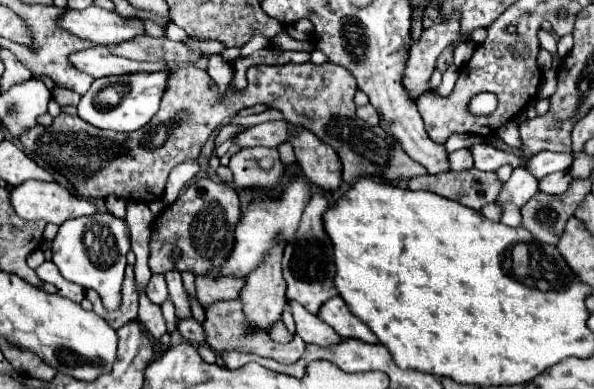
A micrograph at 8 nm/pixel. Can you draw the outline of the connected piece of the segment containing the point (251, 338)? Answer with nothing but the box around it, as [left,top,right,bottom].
[205,301,305,365]

